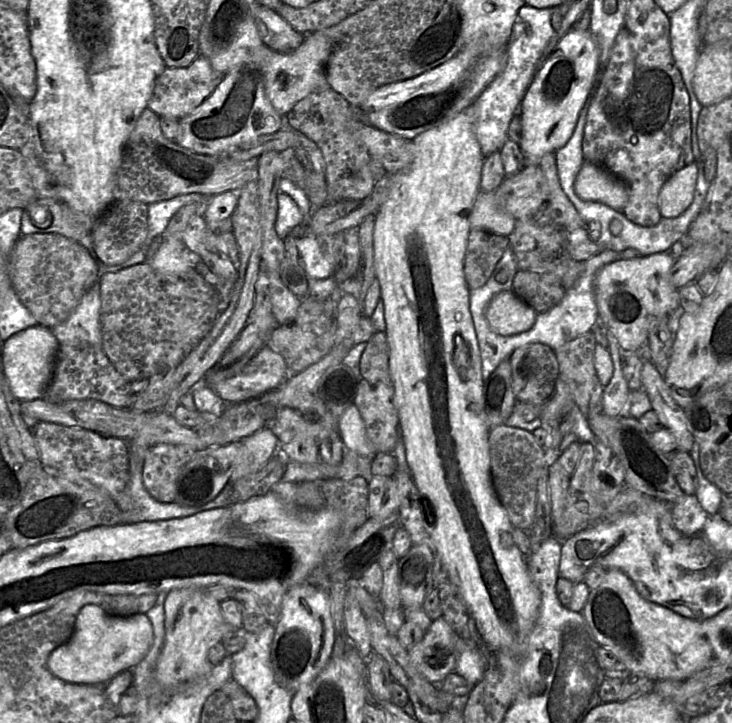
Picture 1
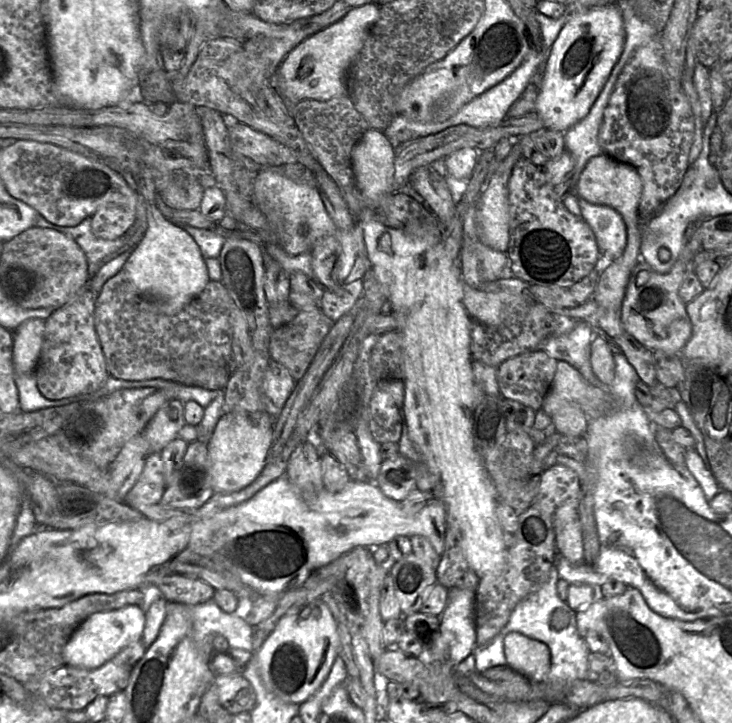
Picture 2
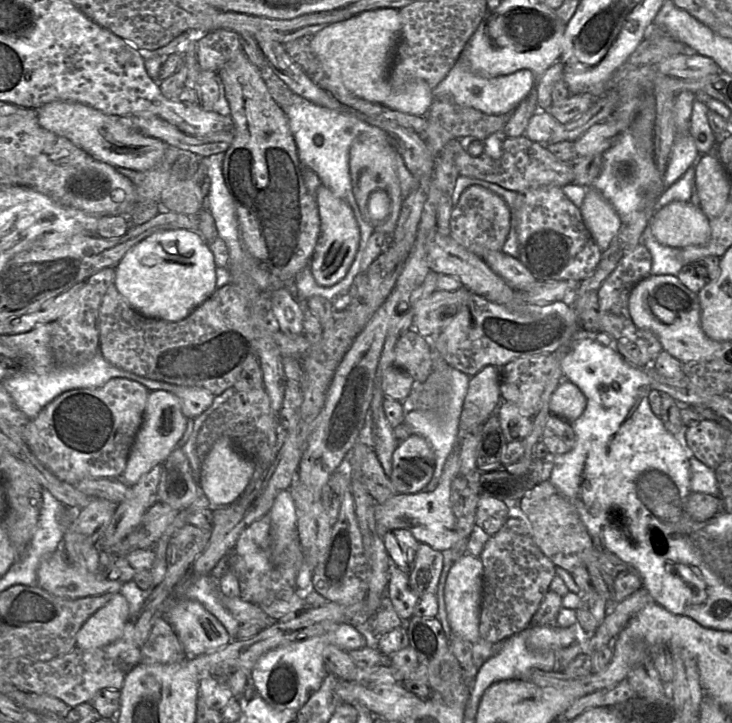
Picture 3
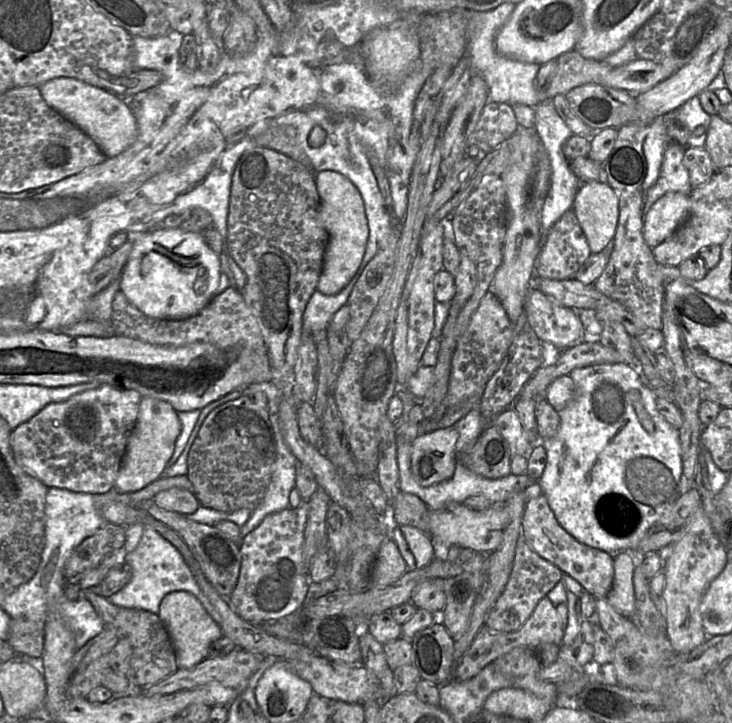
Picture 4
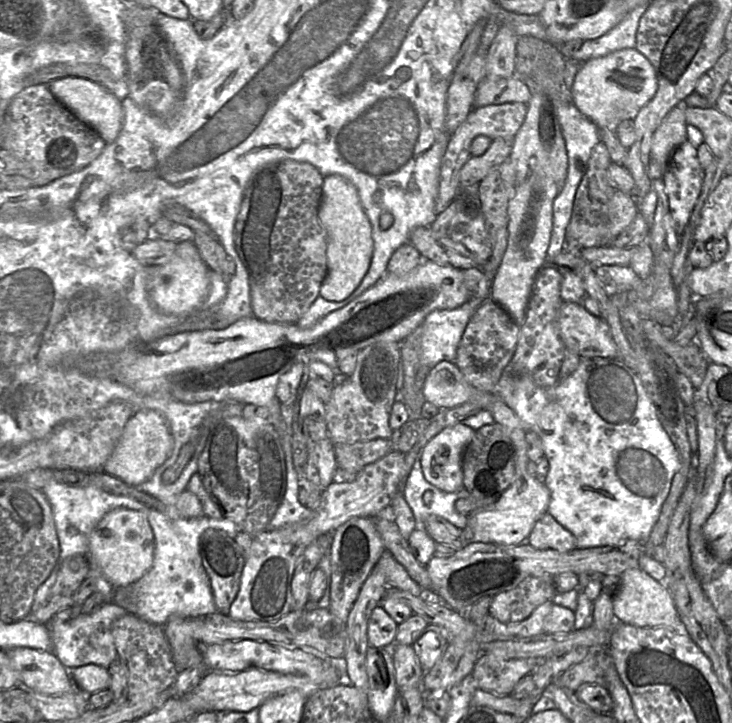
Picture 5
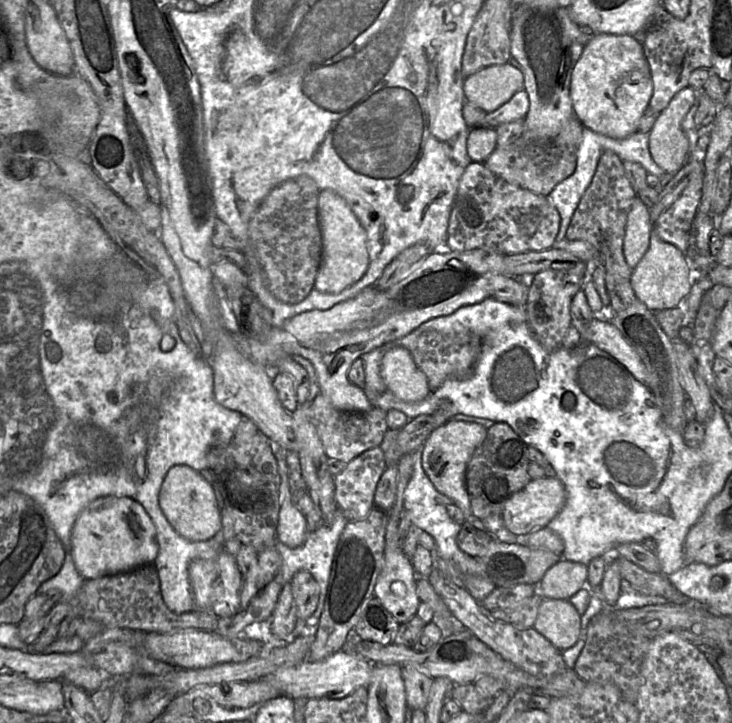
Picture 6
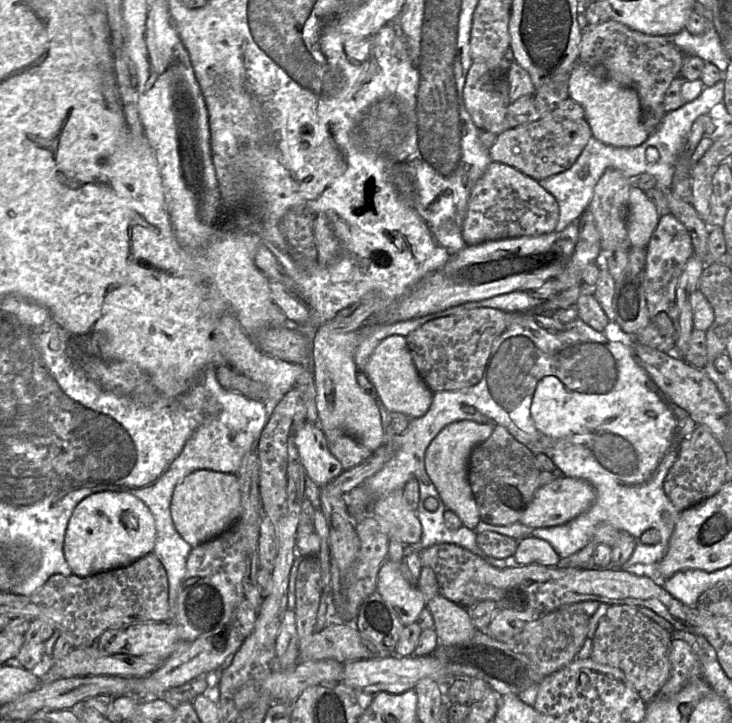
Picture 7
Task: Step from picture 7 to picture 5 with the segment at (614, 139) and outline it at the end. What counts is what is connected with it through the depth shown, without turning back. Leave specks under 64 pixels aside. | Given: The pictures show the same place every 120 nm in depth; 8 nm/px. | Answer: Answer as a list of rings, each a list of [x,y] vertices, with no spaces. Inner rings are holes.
[[[624,48],[583,63],[574,79],[571,95],[578,110],[597,127],[614,130],[620,122],[634,119],[656,90],[657,77],[650,61],[636,48]]]

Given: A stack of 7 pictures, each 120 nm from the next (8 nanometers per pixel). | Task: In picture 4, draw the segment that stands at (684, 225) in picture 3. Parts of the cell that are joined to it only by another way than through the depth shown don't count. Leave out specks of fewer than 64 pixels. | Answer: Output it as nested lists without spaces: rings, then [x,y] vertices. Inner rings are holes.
[[[670,192],[659,199],[644,216],[643,236],[650,248],[655,248],[688,219],[690,195]]]

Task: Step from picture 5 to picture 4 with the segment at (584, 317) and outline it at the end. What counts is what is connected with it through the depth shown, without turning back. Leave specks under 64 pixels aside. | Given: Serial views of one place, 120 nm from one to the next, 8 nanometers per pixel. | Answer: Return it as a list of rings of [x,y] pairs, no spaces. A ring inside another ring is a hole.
[[[534,287],[526,294],[524,313],[528,326],[536,335],[561,352],[589,342],[585,340],[579,312],[559,304]]]

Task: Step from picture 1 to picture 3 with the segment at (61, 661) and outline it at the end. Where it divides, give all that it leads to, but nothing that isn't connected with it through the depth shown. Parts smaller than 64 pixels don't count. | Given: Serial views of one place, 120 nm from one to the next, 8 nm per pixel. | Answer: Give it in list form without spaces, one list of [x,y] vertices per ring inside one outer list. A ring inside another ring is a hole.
[[[114,592],[107,604],[82,625],[76,635],[76,647],[93,650],[118,640],[130,620],[129,605],[120,592]]]

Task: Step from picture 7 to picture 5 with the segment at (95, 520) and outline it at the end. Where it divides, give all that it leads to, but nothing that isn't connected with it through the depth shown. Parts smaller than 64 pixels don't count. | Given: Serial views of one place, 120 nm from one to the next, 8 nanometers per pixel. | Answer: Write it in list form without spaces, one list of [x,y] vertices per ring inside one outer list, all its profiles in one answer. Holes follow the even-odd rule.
[[[116,508],[105,514],[90,533],[87,556],[91,565],[118,588],[136,582],[151,568],[154,548],[154,534],[146,512]]]

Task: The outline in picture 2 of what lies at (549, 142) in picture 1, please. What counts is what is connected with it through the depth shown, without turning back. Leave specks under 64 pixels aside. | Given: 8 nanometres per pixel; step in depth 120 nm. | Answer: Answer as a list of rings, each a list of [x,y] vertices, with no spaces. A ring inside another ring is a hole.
[[[608,4],[585,9],[571,17],[551,45],[548,60],[536,100],[535,112],[543,120],[544,127],[566,132],[588,113],[602,91],[611,71],[620,58],[625,43],[624,21],[619,7]]]

